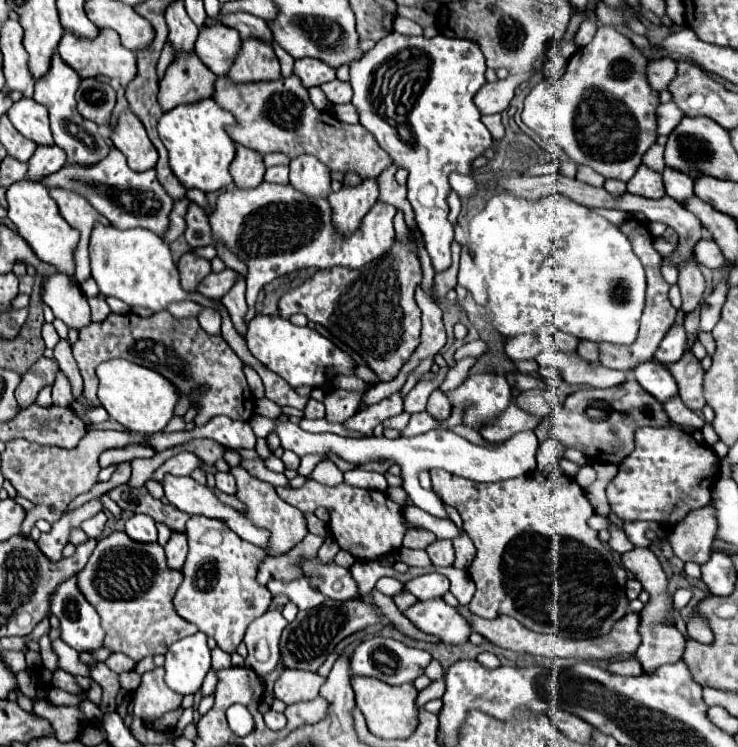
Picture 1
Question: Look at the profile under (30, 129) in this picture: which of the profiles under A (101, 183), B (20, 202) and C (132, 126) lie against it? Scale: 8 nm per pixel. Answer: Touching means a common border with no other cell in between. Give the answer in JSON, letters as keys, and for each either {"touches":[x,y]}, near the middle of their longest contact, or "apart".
{"A":"apart","B":"apart","C":"apart"}

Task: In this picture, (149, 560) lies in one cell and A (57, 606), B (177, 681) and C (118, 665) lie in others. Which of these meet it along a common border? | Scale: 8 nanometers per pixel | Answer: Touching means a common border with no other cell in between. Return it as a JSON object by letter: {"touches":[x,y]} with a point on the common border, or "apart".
{"A":{"touches":[93,607]},"B":{"touches":[180,638]},"C":{"touches":[125,654]}}

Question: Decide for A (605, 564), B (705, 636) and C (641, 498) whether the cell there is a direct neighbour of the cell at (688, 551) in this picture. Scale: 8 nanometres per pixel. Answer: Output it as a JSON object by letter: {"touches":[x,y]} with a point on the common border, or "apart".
{"A":"apart","B":"apart","C":{"touches":[686,513]}}

